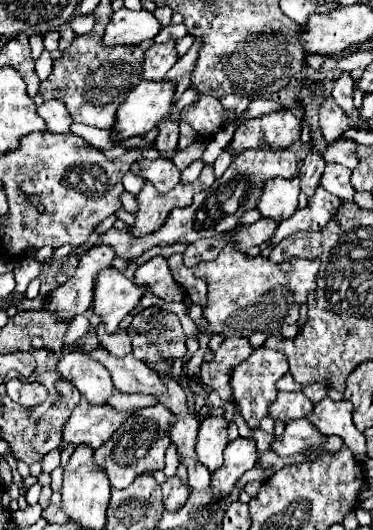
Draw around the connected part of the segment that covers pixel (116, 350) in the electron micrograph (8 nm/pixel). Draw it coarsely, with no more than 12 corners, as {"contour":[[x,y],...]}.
{"contour":[[98,325],[100,347],[114,357],[130,353],[130,337],[126,329],[106,333]]}

